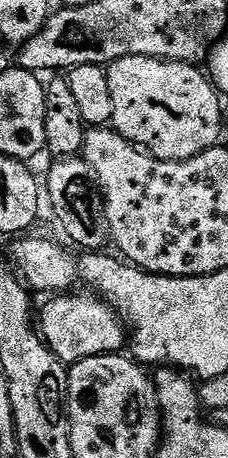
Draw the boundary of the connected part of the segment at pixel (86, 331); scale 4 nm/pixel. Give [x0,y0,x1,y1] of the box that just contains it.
[39,290,127,366]

